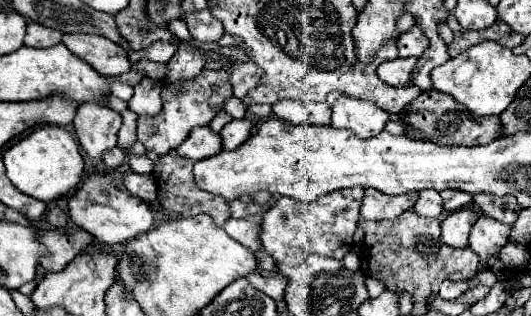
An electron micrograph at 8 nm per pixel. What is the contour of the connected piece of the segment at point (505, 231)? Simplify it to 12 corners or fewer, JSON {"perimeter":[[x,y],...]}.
{"perimeter":[[481,215],[469,236],[479,271],[509,241],[511,227]]}

